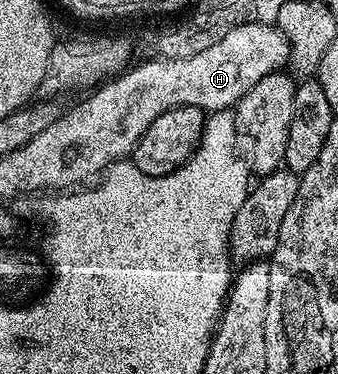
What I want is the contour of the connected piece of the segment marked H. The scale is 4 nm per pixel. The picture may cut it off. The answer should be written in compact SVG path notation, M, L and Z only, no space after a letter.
M260 24L238 25L222 41L192 57L155 58L137 67L129 66L123 73L85 94L81 103L60 114L58 131L62 131L64 143L74 143L74 153L78 155L78 159L68 159L68 169L84 169L86 174L90 169L92 177L100 173L111 159L120 161L131 156L132 148L142 133L150 129L150 121L175 107L199 107L205 113L235 108L240 98L262 81Z

